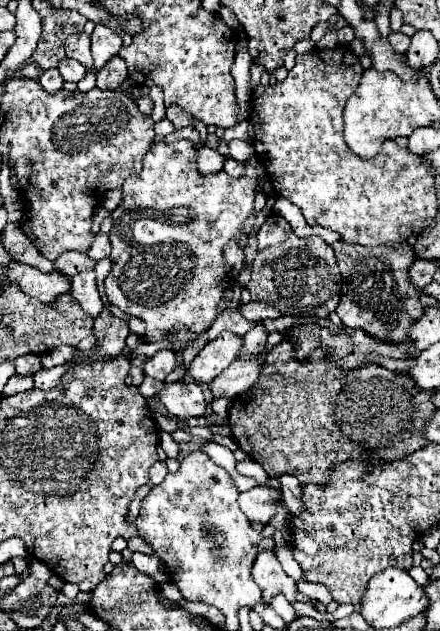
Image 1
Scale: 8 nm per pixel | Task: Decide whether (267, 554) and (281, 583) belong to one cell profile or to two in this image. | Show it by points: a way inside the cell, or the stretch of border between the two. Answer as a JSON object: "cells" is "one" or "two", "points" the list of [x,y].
{"cells":"one","points":[[267,578]]}

